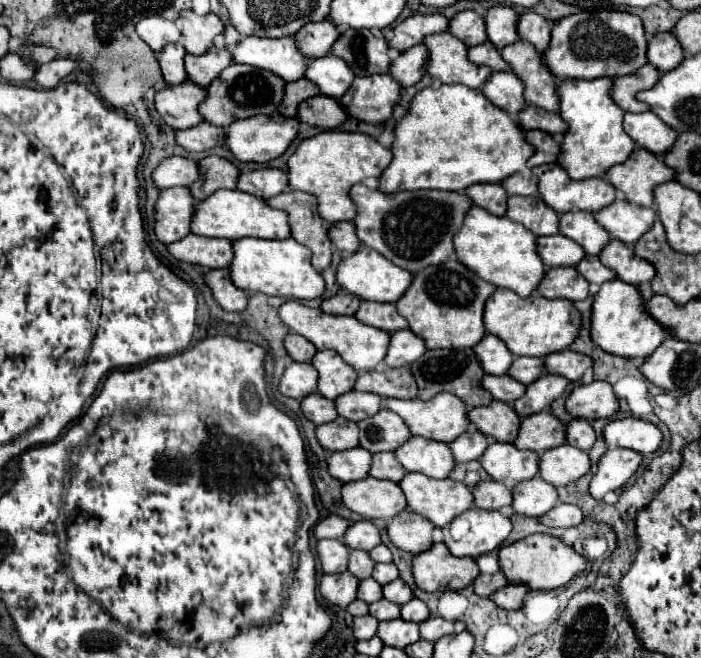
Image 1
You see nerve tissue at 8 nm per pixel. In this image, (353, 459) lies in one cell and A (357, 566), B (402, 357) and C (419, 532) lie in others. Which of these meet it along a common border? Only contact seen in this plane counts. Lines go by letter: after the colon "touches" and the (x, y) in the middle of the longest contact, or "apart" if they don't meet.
A: apart
B: apart
C: apart

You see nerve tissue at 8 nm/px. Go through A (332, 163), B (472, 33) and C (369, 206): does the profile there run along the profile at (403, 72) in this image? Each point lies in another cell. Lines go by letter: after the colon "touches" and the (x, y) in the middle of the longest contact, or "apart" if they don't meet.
A: apart
B: apart
C: apart

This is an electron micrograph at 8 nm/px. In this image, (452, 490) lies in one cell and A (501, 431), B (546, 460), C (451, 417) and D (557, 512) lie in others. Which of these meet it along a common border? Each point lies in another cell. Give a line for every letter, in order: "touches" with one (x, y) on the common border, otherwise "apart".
A: apart
B: apart
C: apart
D: apart

